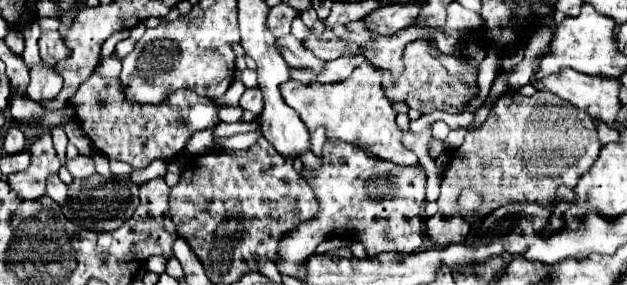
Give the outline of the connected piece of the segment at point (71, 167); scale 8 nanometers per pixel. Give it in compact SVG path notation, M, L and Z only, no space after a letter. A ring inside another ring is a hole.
M86 156L68 160L66 168L74 178L88 178L90 174L94 174L94 162L92 162L92 158L86 158Z

